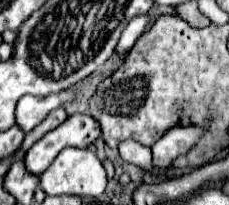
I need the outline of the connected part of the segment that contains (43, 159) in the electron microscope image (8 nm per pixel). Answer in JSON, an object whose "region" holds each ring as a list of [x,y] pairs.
{"region":[[[79,112],[71,114],[61,126],[47,132],[39,142],[35,142],[29,148],[25,156],[25,166],[33,174],[43,174],[63,148],[67,146],[87,148],[99,136],[101,136],[101,128],[97,120],[93,120],[93,116]]]}

